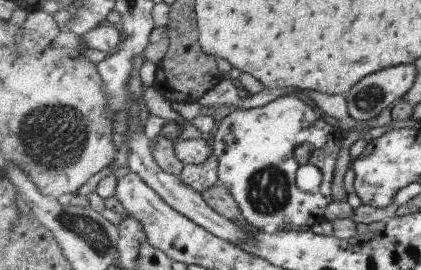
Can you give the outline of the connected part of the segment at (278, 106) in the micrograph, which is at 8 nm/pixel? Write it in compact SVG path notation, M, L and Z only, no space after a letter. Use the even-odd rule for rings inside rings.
M281 97L262 107L235 109L219 124L211 143L218 159L220 182L229 189L229 193L239 203L245 221L256 229L267 231L278 227L283 230L285 225L311 228L315 223L325 221L325 209L333 200L331 199L333 177L343 138L344 131L325 121L325 117L321 117L321 113L309 103L301 101L299 97ZM303 145L309 147L310 151L309 161L306 164L301 163L300 159L295 159L295 148ZM313 168L320 170L323 180L318 184L308 185L304 182L303 175Z

